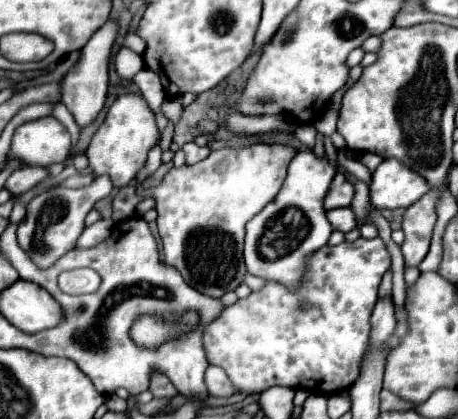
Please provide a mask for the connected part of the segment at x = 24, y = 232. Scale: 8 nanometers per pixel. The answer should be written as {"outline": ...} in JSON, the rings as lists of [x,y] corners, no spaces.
{"outline":[[[104,175],[104,177],[96,177],[94,183],[88,187],[80,187],[80,189],[56,187],[36,195],[28,203],[28,213],[24,221],[18,225],[18,243],[38,267],[54,265],[64,253],[74,249],[76,239],[84,229],[84,219],[88,211],[94,207],[96,201],[110,195],[110,191],[112,191],[112,181]]]}

